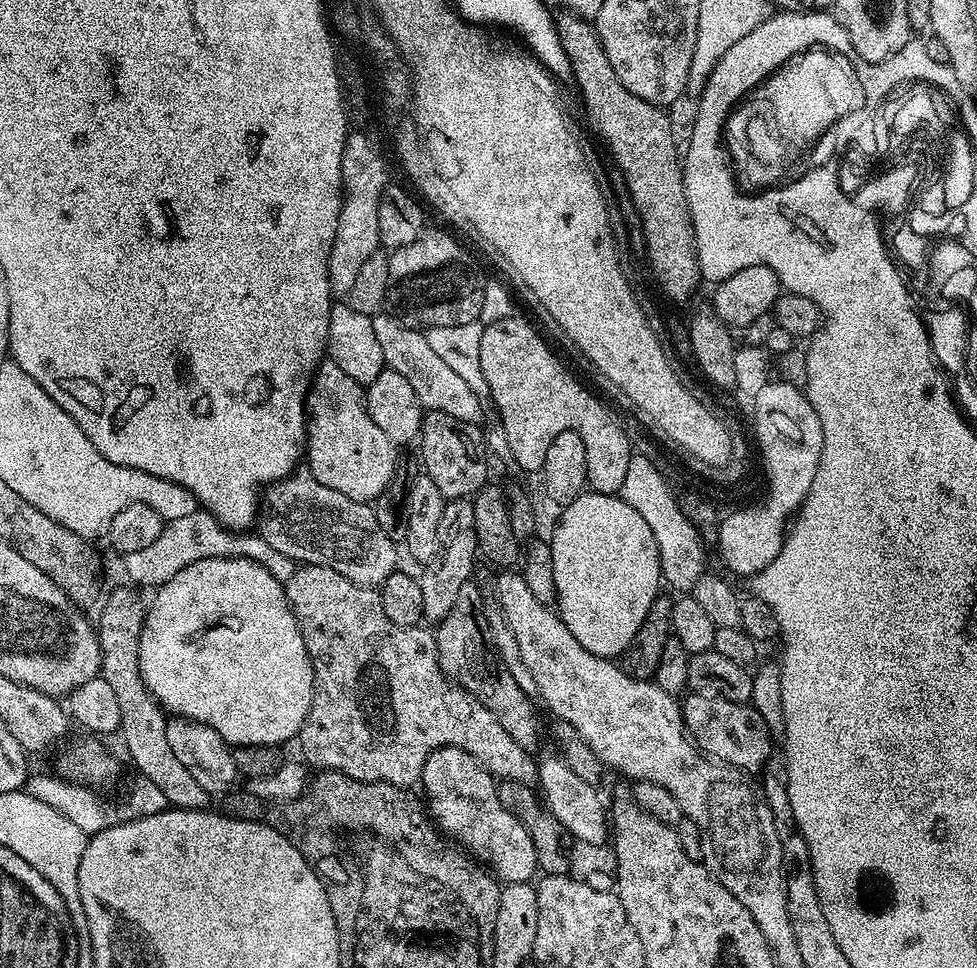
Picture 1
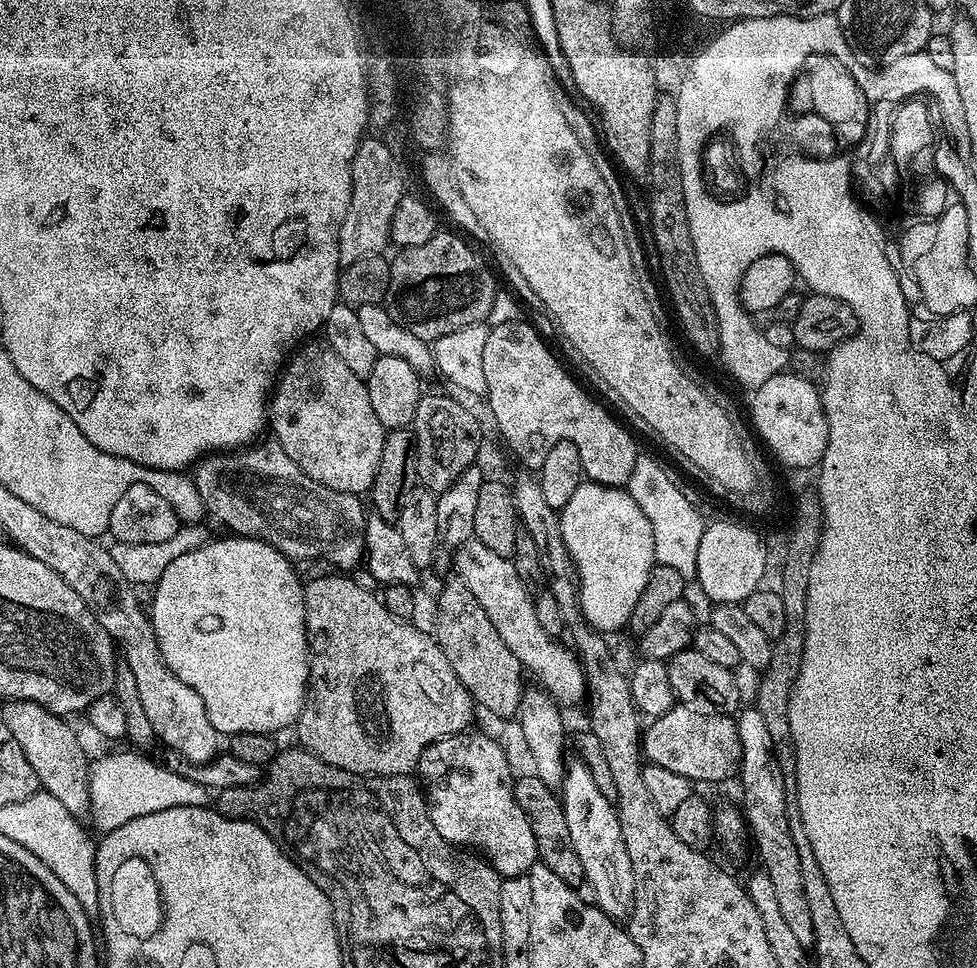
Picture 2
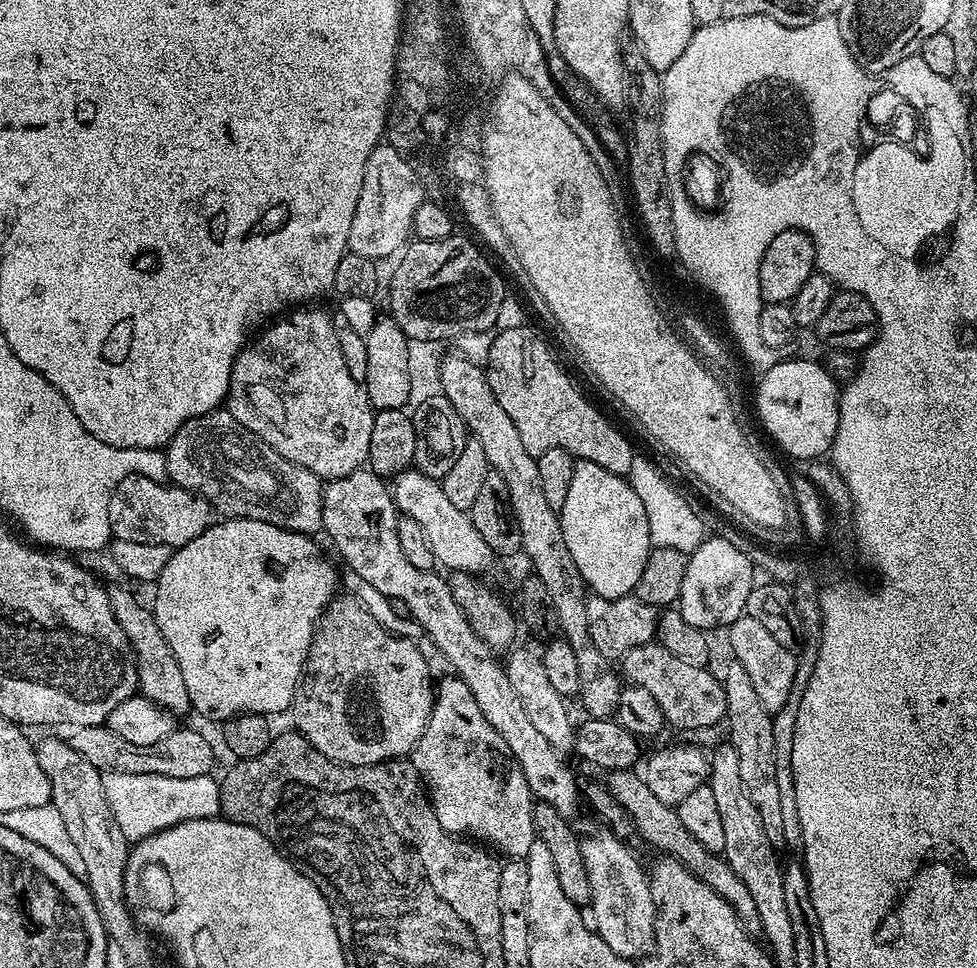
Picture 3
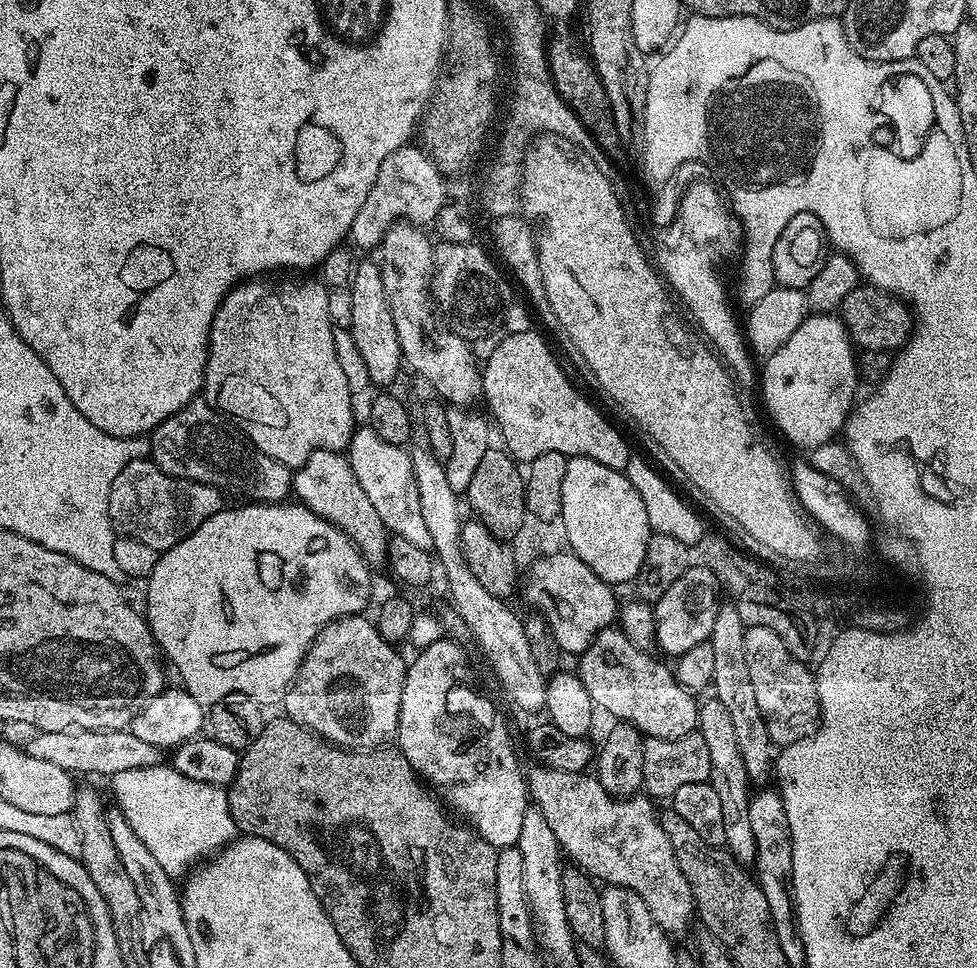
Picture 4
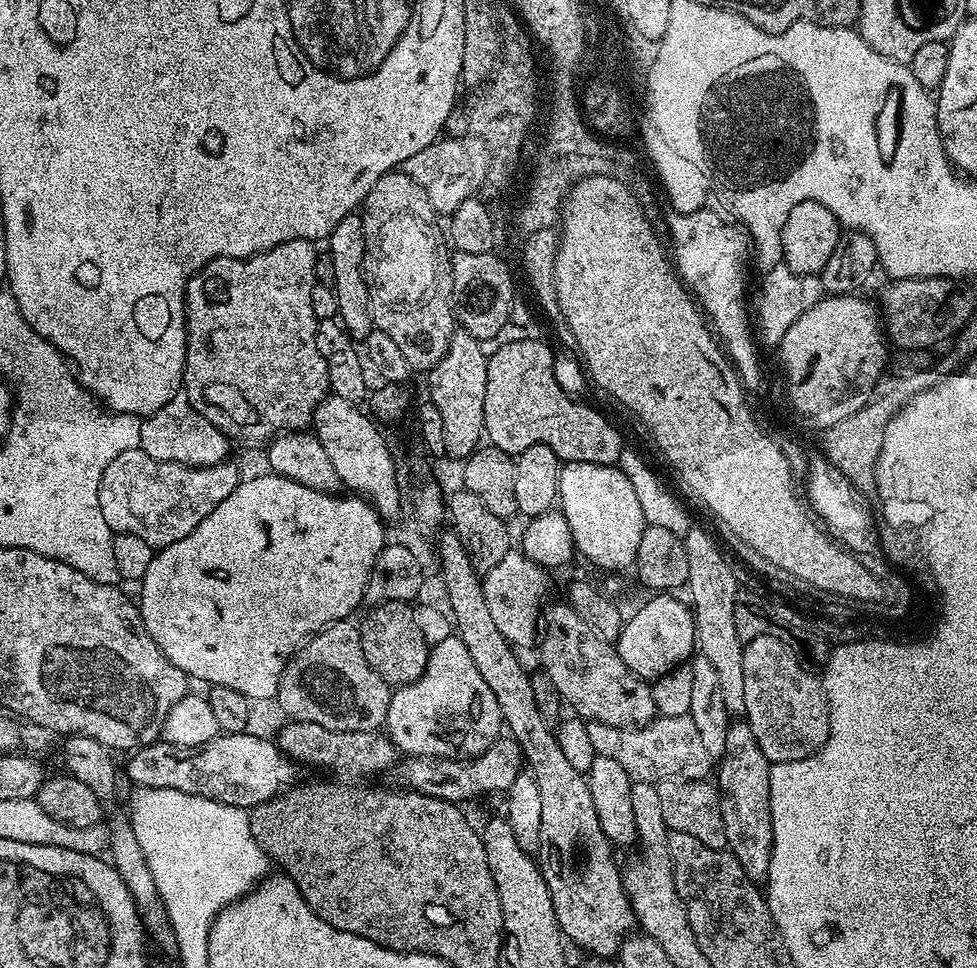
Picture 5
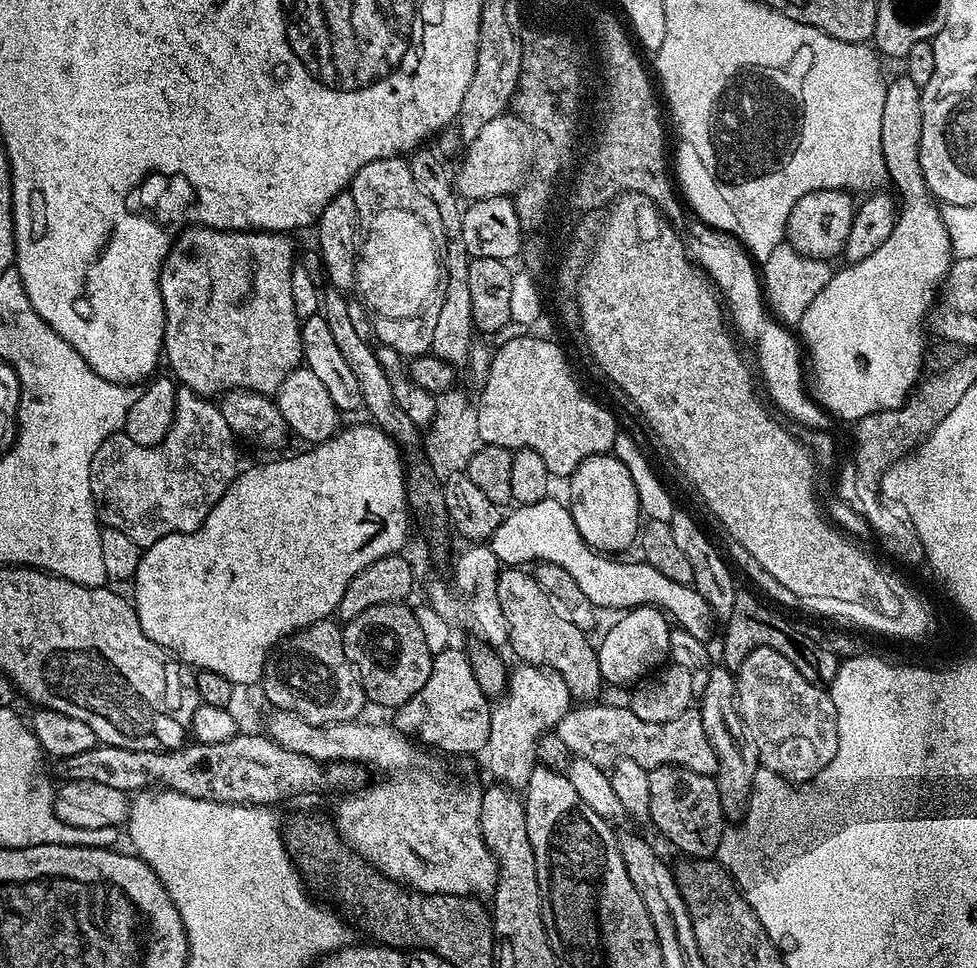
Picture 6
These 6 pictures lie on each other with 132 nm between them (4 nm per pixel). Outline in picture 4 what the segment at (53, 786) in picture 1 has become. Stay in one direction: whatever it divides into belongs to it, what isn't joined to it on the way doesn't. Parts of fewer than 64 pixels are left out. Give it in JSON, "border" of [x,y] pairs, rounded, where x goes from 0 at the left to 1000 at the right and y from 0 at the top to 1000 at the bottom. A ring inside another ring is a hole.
{"border":[[[168,787],[154,793],[125,795],[125,800],[113,804],[113,810],[119,821],[118,832],[129,849],[133,849],[137,862],[149,870],[166,899],[178,907],[187,906],[198,895],[243,867],[244,856],[235,841],[233,820],[226,811],[199,808],[199,804],[182,800]]]}

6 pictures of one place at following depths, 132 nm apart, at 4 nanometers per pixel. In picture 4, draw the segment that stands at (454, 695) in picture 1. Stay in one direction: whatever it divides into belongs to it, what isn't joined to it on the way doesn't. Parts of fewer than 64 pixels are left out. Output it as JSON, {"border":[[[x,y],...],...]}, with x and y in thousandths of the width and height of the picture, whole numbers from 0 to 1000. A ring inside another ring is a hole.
{"border":[[[376,635],[351,636],[340,640],[321,659],[309,680],[305,696],[295,710],[289,724],[295,743],[323,756],[331,764],[337,764],[348,773],[376,775],[396,770],[405,759],[411,729],[416,682],[405,675],[406,670],[391,659]]]}

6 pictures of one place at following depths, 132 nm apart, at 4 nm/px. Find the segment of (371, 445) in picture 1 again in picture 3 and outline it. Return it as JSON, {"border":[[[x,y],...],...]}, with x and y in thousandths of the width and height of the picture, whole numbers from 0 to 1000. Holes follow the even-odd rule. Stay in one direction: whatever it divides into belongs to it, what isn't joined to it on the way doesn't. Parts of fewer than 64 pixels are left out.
{"border":[[[307,316],[279,330],[263,351],[261,348],[246,361],[235,386],[231,425],[268,457],[285,465],[289,473],[338,497],[374,482],[385,426],[372,396],[360,389],[350,370],[343,330],[323,317],[328,316]]]}

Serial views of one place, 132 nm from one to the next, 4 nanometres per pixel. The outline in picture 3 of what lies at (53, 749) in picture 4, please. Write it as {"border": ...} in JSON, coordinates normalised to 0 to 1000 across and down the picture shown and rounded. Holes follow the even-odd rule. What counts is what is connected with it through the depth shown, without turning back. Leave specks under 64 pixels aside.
{"border":[[[97,748],[87,752],[78,752],[72,760],[72,767],[92,791],[102,794],[103,799],[124,798],[125,800],[166,800],[170,804],[203,804],[212,802],[221,789],[221,777],[217,769],[205,756],[197,752],[181,750],[166,767],[157,767],[155,771],[137,771],[129,762],[117,758],[106,748]]]}

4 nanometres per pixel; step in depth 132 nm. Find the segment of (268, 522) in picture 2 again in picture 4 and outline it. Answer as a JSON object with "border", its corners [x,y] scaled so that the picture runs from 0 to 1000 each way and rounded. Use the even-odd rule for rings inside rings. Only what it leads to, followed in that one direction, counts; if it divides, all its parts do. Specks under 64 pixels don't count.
{"border":[[[208,412],[197,413],[190,419],[186,419],[186,424],[174,428],[174,432],[170,432],[155,446],[154,454],[156,456],[154,473],[170,490],[182,492],[185,496],[198,496],[204,500],[219,502],[236,515],[238,512],[242,515],[238,518],[286,521],[294,518],[299,508],[300,485],[294,483],[289,477],[285,477],[258,462],[220,420],[214,419]]]}

